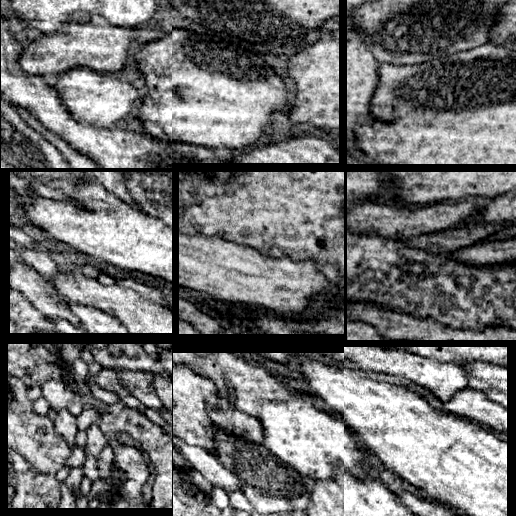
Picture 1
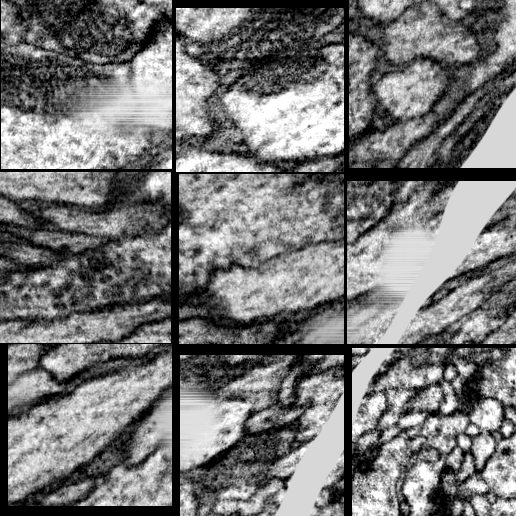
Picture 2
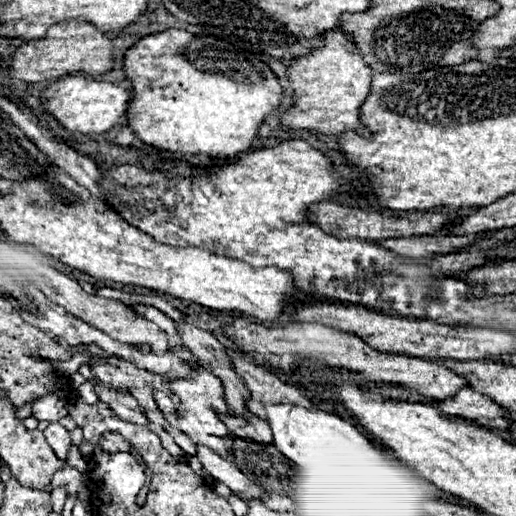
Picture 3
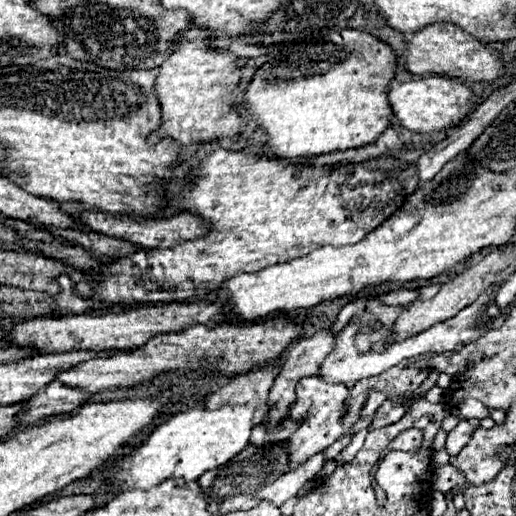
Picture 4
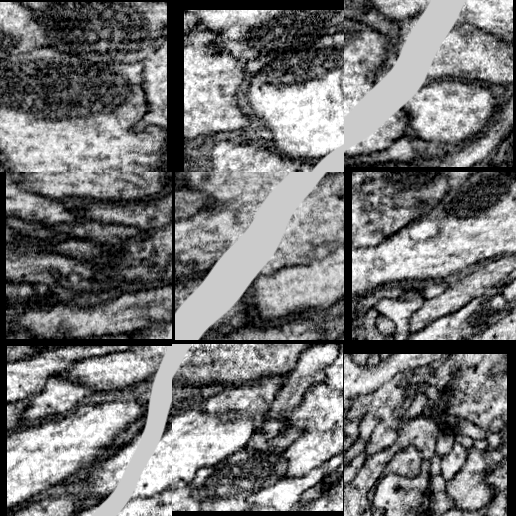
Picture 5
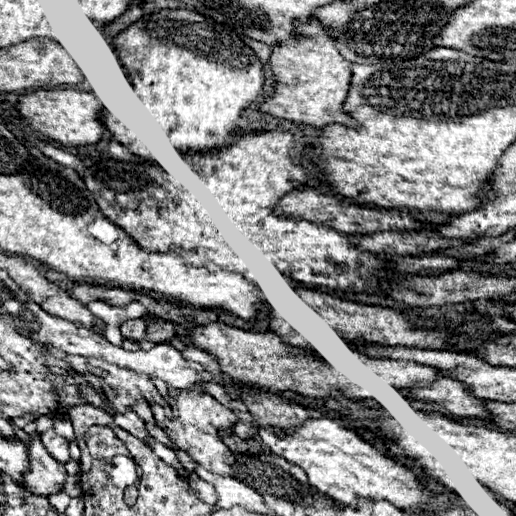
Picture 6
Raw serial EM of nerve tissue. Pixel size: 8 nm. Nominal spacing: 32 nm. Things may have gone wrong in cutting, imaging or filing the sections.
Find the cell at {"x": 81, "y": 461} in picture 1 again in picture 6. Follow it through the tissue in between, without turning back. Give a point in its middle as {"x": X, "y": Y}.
{"x": 71, "y": 487}

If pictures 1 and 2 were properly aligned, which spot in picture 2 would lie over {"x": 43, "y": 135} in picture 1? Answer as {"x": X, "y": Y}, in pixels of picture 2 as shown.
{"x": 453, "y": 125}

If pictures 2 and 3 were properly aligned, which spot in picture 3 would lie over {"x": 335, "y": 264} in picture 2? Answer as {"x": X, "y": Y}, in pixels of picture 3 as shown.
{"x": 183, "y": 267}

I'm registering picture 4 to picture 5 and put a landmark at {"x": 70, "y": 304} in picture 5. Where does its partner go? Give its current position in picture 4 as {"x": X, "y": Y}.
{"x": 79, "y": 314}

